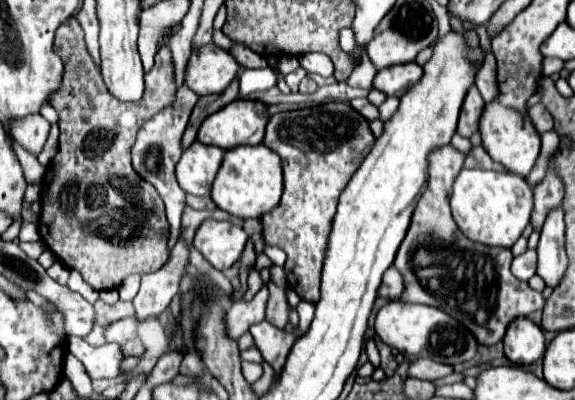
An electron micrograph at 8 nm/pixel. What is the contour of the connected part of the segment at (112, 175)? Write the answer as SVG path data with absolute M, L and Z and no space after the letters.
M75 16L59 26L55 52L63 60L65 74L49 104L59 114L61 136L59 152L41 184L39 234L47 248L63 264L77 268L91 288L99 292L117 290L127 276L155 272L169 260L165 206L157 190L137 176L131 164L131 146L135 144L137 130L153 114L175 102L177 88L171 48L165 44L157 52L155 66L145 74L145 94L139 102L123 102L109 94Z

